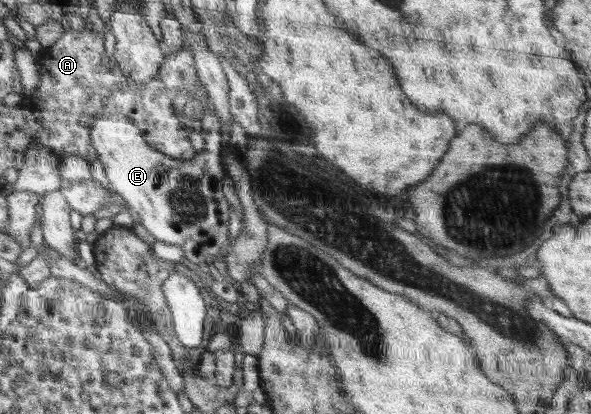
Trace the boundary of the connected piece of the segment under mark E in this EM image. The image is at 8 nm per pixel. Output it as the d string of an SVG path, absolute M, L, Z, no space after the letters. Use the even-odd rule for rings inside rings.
M206 98L208 108L199 122L199 135L205 140L203 150L198 151L196 159L179 160L160 153L144 139L140 127L126 115L115 112L104 112L94 121L90 141L97 150L98 157L104 165L110 188L128 203L129 211L153 235L156 240L177 245L184 252L184 262L195 268L211 291L223 302L234 305L241 299L239 285L228 275L218 271L218 261L230 247L230 217L238 211L232 188L227 182L225 166L222 165L222 124L218 115L212 110L213 103Z

